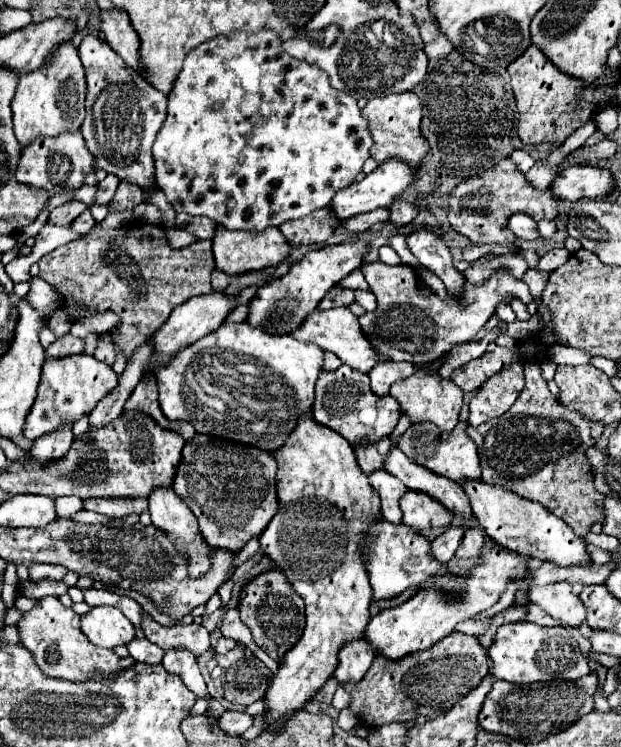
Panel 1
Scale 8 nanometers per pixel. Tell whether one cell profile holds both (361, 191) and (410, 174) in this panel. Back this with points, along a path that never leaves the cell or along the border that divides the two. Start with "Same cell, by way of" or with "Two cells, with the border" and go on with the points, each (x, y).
Same cell, by way of (385, 180)

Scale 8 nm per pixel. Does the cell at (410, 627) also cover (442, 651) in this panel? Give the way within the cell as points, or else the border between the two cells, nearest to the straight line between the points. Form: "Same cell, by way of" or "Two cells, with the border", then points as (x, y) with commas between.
Two cells, with the border (376, 655), (381, 655), (394, 661), (401, 660), (401, 658), (405, 659), (409, 654), (428, 650), (439, 640), (454, 632)

